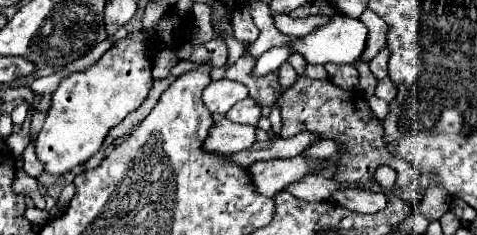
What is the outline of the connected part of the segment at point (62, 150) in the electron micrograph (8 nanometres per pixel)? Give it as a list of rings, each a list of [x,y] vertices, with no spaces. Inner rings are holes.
[[[143,30],[131,32],[127,38],[119,40],[117,46],[109,48],[95,66],[61,80],[59,88],[53,92],[49,116],[35,140],[37,158],[47,174],[65,174],[87,162],[99,152],[107,132],[141,106],[151,88],[151,62],[145,58],[143,48]]]

